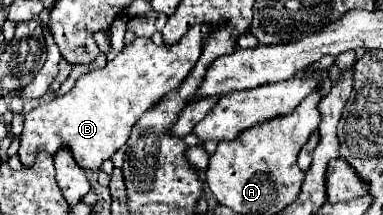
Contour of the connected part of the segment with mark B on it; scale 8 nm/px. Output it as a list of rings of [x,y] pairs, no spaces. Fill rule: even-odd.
[[[194,25],[192,29],[188,29],[188,33],[176,43],[176,45],[156,45],[152,39],[144,39],[144,37],[136,37],[130,45],[126,45],[112,61],[106,63],[104,69],[98,71],[90,71],[86,75],[82,75],[74,89],[62,97],[52,99],[50,103],[38,105],[32,111],[26,113],[24,117],[24,131],[20,137],[20,151],[18,157],[22,161],[22,165],[32,165],[38,151],[48,151],[48,153],[56,153],[60,145],[66,145],[76,163],[84,169],[100,169],[100,165],[110,159],[118,149],[124,149],[130,131],[136,123],[136,119],[140,119],[146,111],[154,109],[156,103],[160,103],[160,99],[164,99],[164,95],[168,95],[170,91],[174,91],[176,87],[182,85],[182,81],[190,75],[192,67],[196,65],[198,57],[202,55],[202,47],[204,47],[204,39],[214,31],[214,25]],[[32,113],[40,113],[40,139],[34,139],[34,131],[32,129],[32,139],[30,139],[30,123],[32,123]]]

